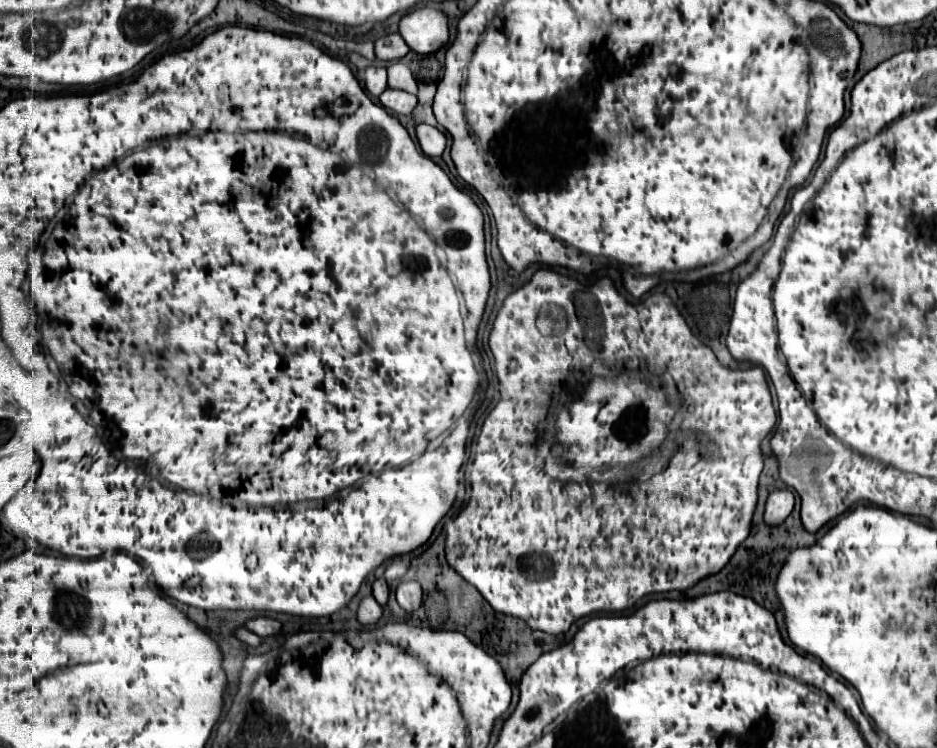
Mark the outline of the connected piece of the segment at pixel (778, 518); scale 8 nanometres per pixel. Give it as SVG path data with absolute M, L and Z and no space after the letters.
M775 489L769 493L767 505L765 505L765 521L769 525L779 525L787 519L787 515L794 509L795 497L788 489Z

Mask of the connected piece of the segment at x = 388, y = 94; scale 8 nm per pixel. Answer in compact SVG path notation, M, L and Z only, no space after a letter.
M385 89L379 97L381 105L397 115L411 115L413 109L417 107L417 97L409 95L405 91L397 91L397 89Z

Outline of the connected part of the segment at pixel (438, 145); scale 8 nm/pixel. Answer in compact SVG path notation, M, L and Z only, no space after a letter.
M417 125L417 141L425 155L439 157L447 147L447 137L431 125Z

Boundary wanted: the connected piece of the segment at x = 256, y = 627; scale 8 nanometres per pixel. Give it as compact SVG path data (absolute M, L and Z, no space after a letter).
M255 617L255 619L249 619L245 623L245 627L259 637L267 637L267 635L277 633L281 629L281 623L275 619L269 619L269 617Z

